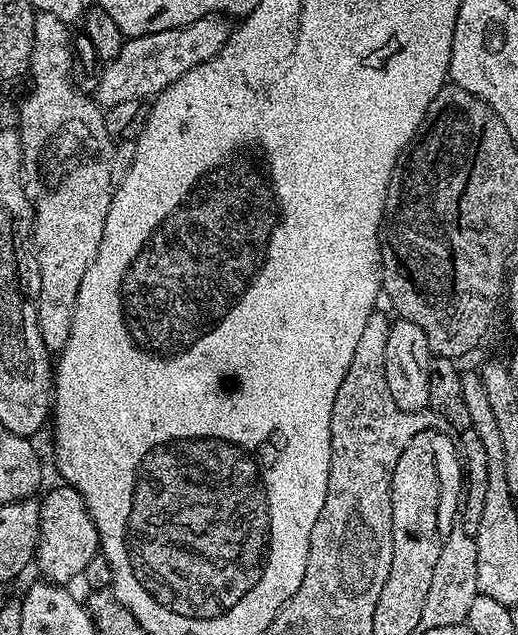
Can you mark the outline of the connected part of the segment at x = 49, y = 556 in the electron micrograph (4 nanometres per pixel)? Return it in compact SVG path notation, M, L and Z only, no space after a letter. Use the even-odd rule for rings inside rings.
M64 482L58 483L58 488L53 488L45 497L40 497L39 503L39 542L35 557L35 568L42 572L48 583L58 586L68 585L68 580L73 580L84 573L87 562L99 555L101 543L95 522L79 494Z

